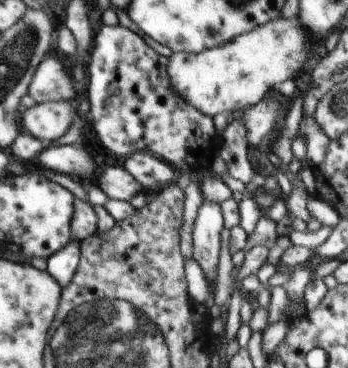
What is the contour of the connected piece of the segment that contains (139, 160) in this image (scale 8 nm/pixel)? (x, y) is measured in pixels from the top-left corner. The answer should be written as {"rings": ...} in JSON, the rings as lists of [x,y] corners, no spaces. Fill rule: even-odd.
{"rings":[[[147,151],[129,155],[125,159],[124,167],[142,184],[145,191],[159,190],[167,184],[173,185],[177,182],[171,165]]]}

